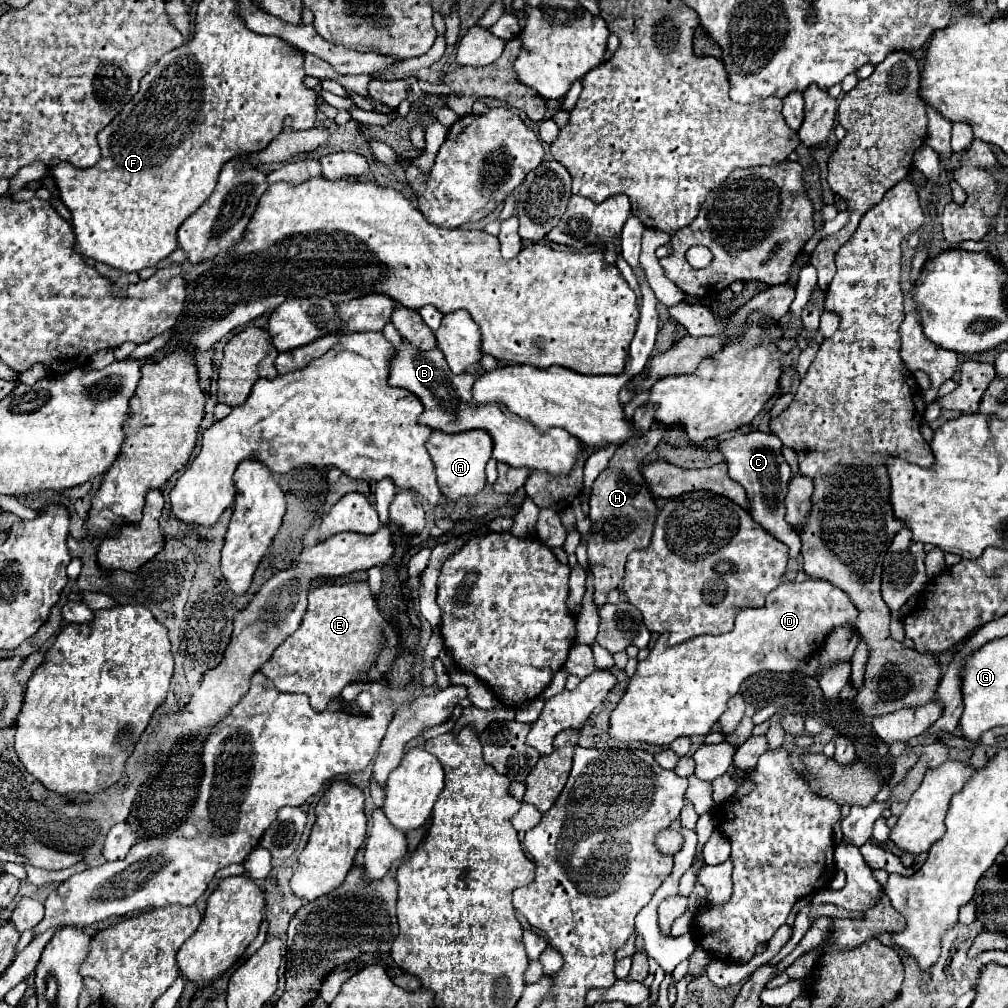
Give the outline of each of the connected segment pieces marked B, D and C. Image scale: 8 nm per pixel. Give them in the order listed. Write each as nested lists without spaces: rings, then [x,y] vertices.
[[[404,342],[396,348],[396,354],[390,360],[390,376],[388,384],[406,388],[422,402],[424,412],[418,416],[420,424],[426,424],[434,430],[442,430],[448,434],[468,432],[468,430],[486,430],[492,436],[494,450],[492,456],[498,462],[506,462],[514,468],[530,468],[530,470],[546,470],[550,474],[566,474],[574,468],[576,454],[582,450],[582,442],[574,440],[562,428],[550,428],[546,432],[538,432],[534,424],[528,420],[514,416],[508,408],[492,402],[490,406],[476,404],[472,398],[472,386],[476,376],[472,374],[450,374],[446,368],[446,360],[440,356],[438,348],[418,350],[416,346]]]
[[[826,580],[806,582],[782,582],[768,596],[762,608],[748,608],[738,612],[732,632],[720,636],[696,636],[676,646],[666,646],[666,634],[662,634],[648,658],[638,662],[634,676],[630,678],[626,692],[610,714],[608,734],[622,742],[648,742],[654,746],[668,746],[680,736],[708,734],[712,724],[726,710],[726,702],[740,690],[742,682],[758,672],[794,672],[798,662],[820,650],[826,636],[844,624],[856,622],[856,608],[850,604],[846,592]]]
[[[748,432],[748,434],[738,434],[730,440],[724,440],[720,444],[720,452],[726,458],[730,478],[738,484],[744,486],[748,502],[750,502],[750,516],[756,524],[760,524],[768,534],[772,534],[776,540],[784,542],[788,546],[788,558],[796,558],[800,554],[800,536],[790,528],[790,524],[784,520],[786,506],[784,498],[788,494],[788,480],[790,480],[790,466],[784,460],[782,452],[782,442],[778,436],[770,432]]]

